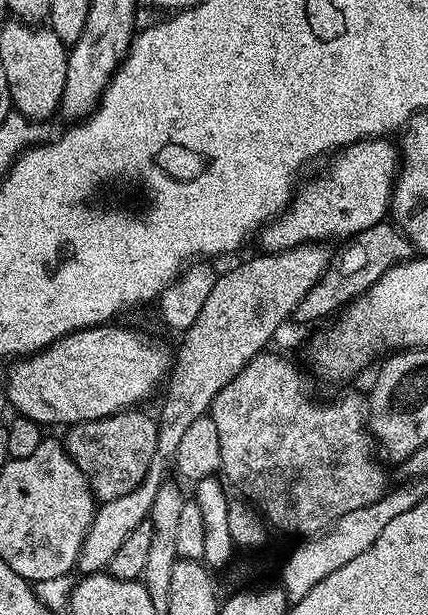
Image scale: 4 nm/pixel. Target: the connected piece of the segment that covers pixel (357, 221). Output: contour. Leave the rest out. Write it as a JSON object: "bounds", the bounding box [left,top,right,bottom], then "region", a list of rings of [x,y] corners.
{"bounds":[259,137,399,252],"region":[[[388,137],[367,138],[359,142],[352,142],[350,146],[344,146],[336,151],[328,159],[329,167],[322,178],[313,178],[305,187],[294,193],[289,207],[282,214],[278,214],[272,222],[262,226],[259,231],[261,238],[260,249],[265,252],[278,250],[290,250],[301,246],[304,242],[328,243],[328,238],[341,237],[341,240],[355,236],[375,224],[386,221],[393,201],[393,183],[397,181],[399,173],[399,150],[396,145],[389,143]]]}

